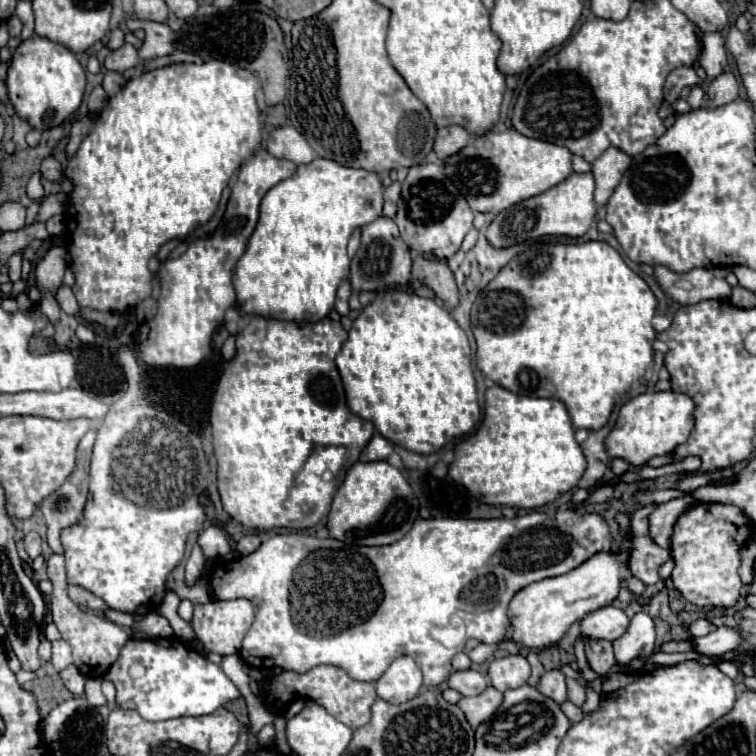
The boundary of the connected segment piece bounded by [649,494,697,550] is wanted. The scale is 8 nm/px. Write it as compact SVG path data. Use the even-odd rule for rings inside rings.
M685 494L681 498L673 498L665 504L659 504L649 514L649 536L651 540L661 548L671 548L671 536L673 526L681 514L685 514L691 506L695 506L697 500L691 494Z

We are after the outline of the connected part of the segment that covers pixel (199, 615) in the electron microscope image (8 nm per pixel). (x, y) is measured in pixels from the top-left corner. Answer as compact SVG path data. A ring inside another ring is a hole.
M239 598L239 600L215 600L209 604L197 604L193 612L193 630L199 638L199 642L205 646L207 652L217 652L221 656L227 654L239 654L241 642L251 628L255 618L255 608L249 600Z

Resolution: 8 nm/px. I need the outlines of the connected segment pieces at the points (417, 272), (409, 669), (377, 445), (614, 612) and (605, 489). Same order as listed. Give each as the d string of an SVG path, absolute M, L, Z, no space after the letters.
M417 256L413 260L413 274L415 280L423 280L429 288L435 290L435 294L449 306L457 306L459 294L457 284L453 278L453 272L449 266L437 258L423 258Z
M401 656L391 662L385 674L377 680L377 696L391 704L409 702L419 694L423 686L423 674L411 656Z
M375 434L371 438L371 442L365 446L365 450L361 452L361 462L375 462L375 460L385 460L389 454L393 452L393 444L389 440L385 440L381 434Z
M603 606L581 620L581 634L593 640L615 640L629 626L629 618L621 608Z
M603 484L603 486L599 486L599 488L595 488L593 492L591 492L591 502L605 502L605 500L609 500L611 498L611 494L613 494L613 486L611 484Z

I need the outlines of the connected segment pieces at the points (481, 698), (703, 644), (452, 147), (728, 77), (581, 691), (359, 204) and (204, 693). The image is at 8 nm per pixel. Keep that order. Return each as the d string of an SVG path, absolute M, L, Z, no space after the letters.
M487 686L487 690L483 690L483 694L469 696L469 698L463 696L457 702L457 706L467 716L467 722L471 724L471 728L477 728L499 708L501 702L503 702L503 694L499 690L495 690L493 686Z
M721 626L715 632L701 636L701 638L693 638L695 640L695 648L697 652L705 654L705 656L721 656L725 652L733 652L739 648L739 644L743 642L743 636L737 628L729 628L729 626Z
M445 126L439 128L435 134L435 144L433 144L433 152L437 154L437 158L447 158L455 152L459 152L467 142L469 142L469 132L461 126Z
M733 72L719 74L711 82L711 86L707 90L707 96L709 96L709 102L707 102L709 108L717 108L717 106L733 102L739 96L739 84L737 84Z
M567 678L567 698L569 698L573 704L583 706L583 702L585 702L585 688L579 684L579 680Z
M315 158L309 164L299 164L291 178L275 184L261 200L259 222L249 238L245 254L235 266L237 310L241 314L259 314L281 320L323 320L335 302L335 292L341 280L349 276L347 242L351 234L381 216L383 184L375 172L339 166L329 158Z
M129 638L127 646L123 646L119 658L113 662L111 670L103 676L105 680L111 680L117 688L117 706L125 710L139 712L145 720L157 722L157 720L169 720L169 718L181 718L181 716L203 716L215 712L219 706L223 706L229 700L239 698L237 686L225 676L219 664L209 662L199 652L191 650L179 640L171 638Z

